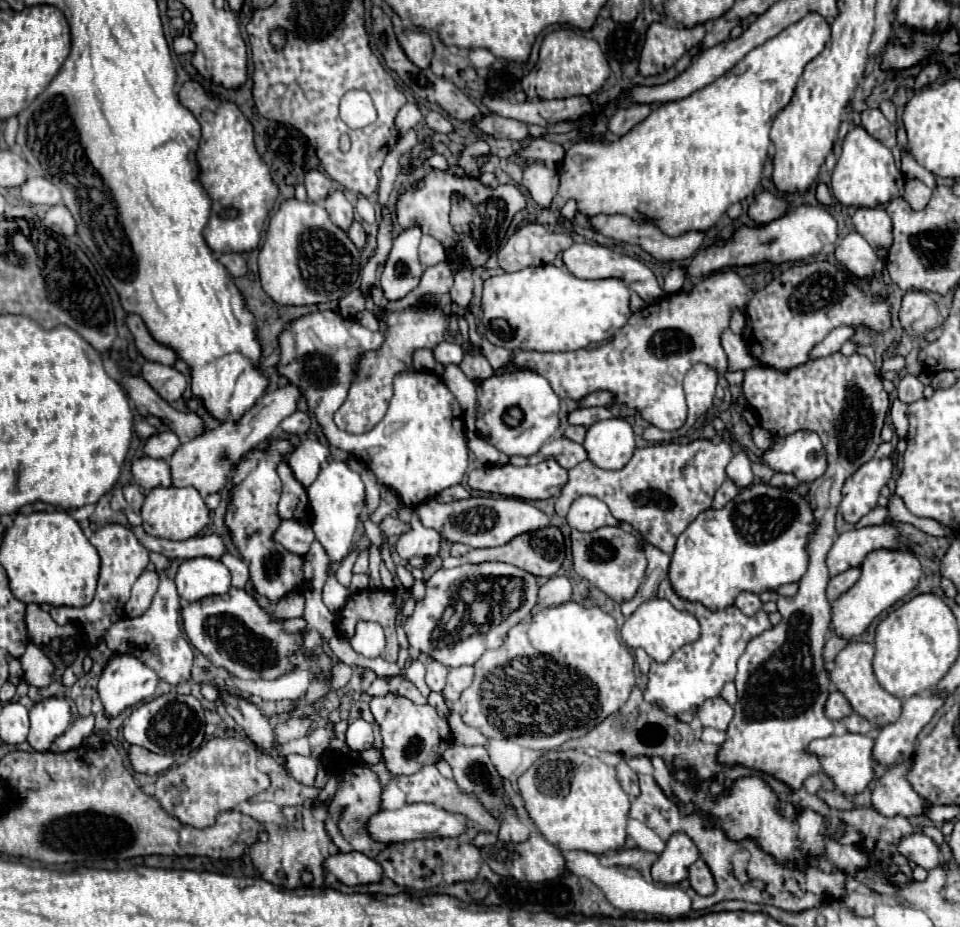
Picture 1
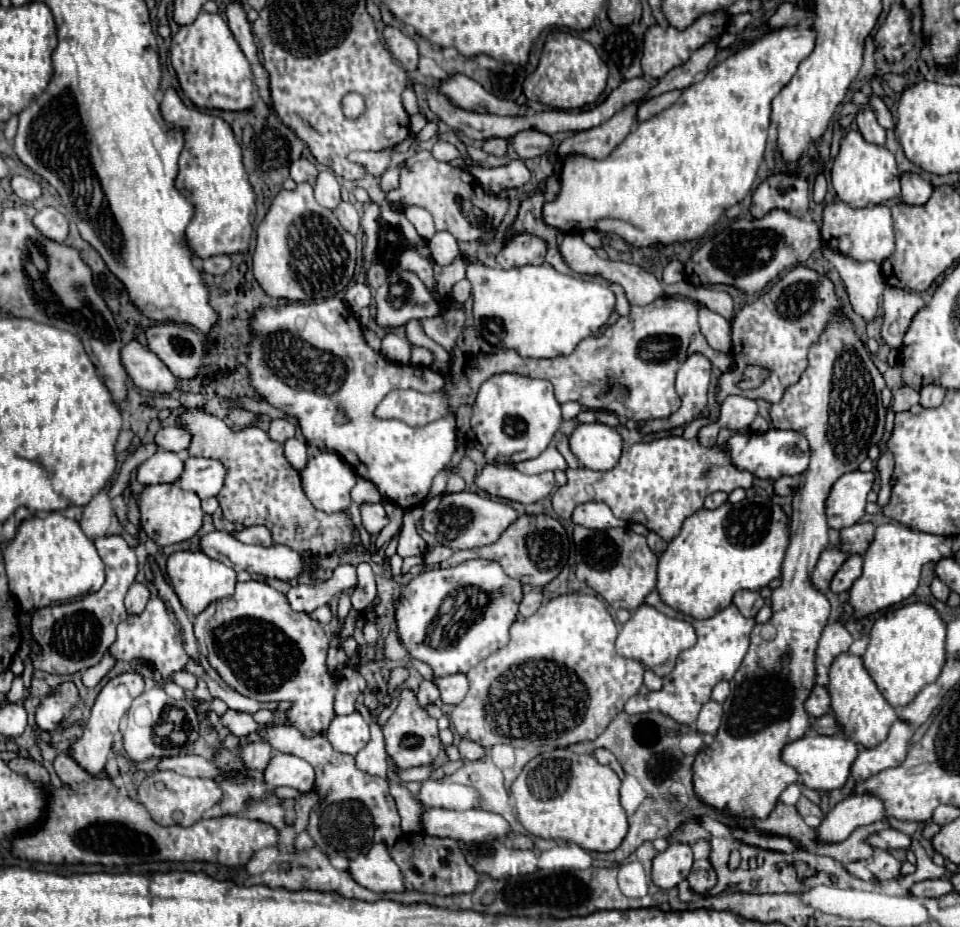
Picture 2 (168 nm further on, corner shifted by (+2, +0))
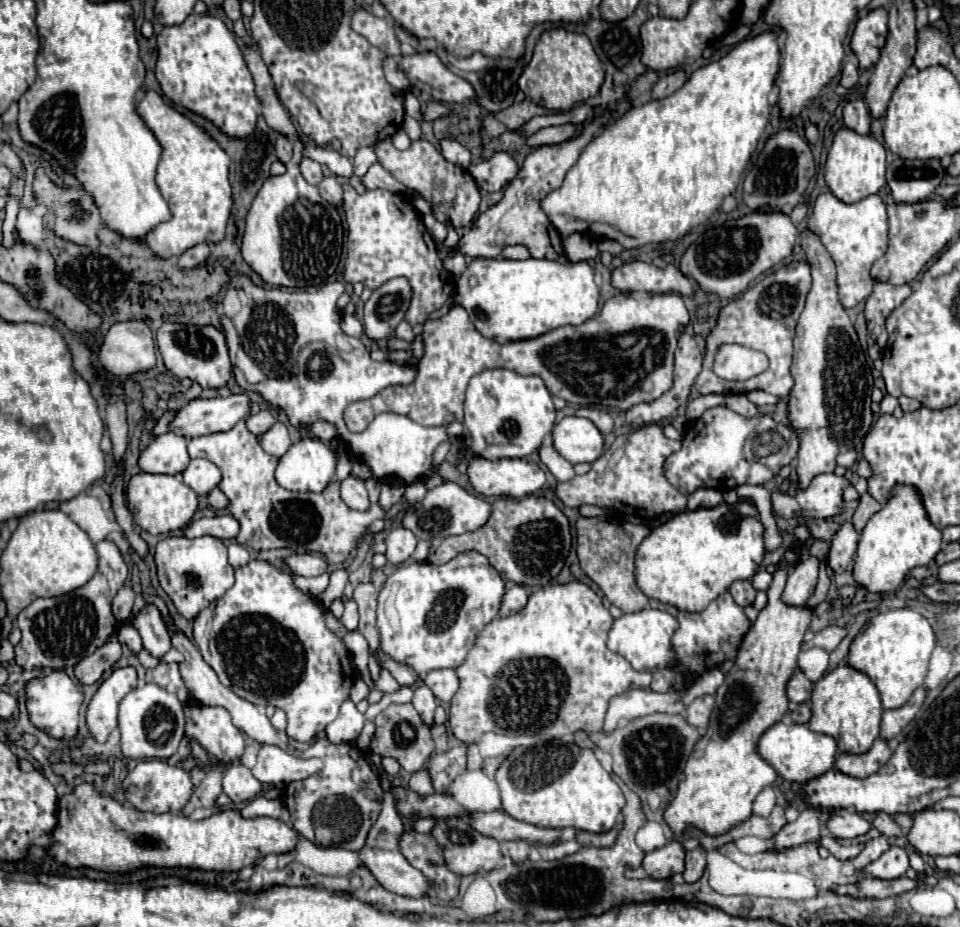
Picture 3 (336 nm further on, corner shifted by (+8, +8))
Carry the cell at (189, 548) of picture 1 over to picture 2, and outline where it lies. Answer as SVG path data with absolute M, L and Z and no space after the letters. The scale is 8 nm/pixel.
M213 531L213 533L205 535L201 539L201 551L211 555L213 559L219 559L221 563L227 563L235 571L245 569L249 573L259 573L259 575L271 577L271 579L291 581L291 579L297 579L303 573L303 557L297 551L293 551L289 547L283 547L283 545L271 545L271 547L245 545L245 543L239 543L237 539L231 539L231 535L223 533L223 531Z

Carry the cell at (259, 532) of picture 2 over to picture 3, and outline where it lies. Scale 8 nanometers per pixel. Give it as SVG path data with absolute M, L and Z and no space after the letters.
M233 515L201 517L187 527L185 537L211 535L211 537L219 537L219 539L235 539L237 531L239 531L239 523L237 523L237 519L233 519Z

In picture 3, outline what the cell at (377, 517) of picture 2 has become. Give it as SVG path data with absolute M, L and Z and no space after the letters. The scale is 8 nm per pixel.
M349 475L341 483L341 499L355 511L367 511L369 509L369 495L367 495L365 483L353 475Z

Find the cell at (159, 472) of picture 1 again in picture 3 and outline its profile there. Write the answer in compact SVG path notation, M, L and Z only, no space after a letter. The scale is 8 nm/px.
M175 433L159 435L139 457L139 467L145 473L177 475L189 465L187 441Z

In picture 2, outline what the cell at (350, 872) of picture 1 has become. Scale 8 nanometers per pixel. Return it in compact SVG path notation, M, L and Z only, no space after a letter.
M385 843L373 845L369 853L359 855L355 861L351 861L349 873L359 885L377 893L407 891L403 873L391 857L391 847Z

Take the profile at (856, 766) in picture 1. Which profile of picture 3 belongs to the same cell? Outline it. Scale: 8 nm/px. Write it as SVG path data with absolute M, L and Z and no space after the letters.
M779 721L763 733L763 737L757 743L757 751L767 763L771 763L777 769L777 773L783 779L795 783L807 783L809 779L821 777L825 775L825 771L833 769L837 757L837 741L829 735L811 731L807 725Z

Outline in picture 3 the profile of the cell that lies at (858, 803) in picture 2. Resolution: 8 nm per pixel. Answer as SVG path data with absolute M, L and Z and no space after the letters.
M807 807L805 811L801 811L801 815L793 821L787 823L775 837L775 849L783 849L783 847L797 847L803 843L817 843L825 831L825 821L831 819L831 811L823 811L823 809L813 809Z

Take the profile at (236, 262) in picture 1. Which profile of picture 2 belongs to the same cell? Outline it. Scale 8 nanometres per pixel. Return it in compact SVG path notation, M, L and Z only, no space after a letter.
M215 255L215 257L209 257L209 259L203 259L203 273L209 273L209 275L225 275L231 267L231 259L227 255Z

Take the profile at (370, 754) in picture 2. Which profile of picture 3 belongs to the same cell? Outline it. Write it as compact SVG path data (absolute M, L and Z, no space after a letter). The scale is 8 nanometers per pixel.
M393 785L389 791L395 797L399 815L409 821L423 819L423 817L451 817L451 815L467 817L467 811L447 795L433 793L433 795L423 797L411 791L409 787L393 787Z

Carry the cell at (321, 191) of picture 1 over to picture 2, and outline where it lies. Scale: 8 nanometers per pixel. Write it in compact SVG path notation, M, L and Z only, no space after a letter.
M297 159L291 163L291 179L295 183L301 183L303 179L307 179L311 185L315 185L315 175L317 175L317 167L313 163L309 163L307 159Z

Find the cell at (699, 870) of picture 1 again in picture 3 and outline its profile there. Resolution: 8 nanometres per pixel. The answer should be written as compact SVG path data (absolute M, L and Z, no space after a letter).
M703 847L695 849L695 851L687 851L685 855L685 871L683 871L683 879L687 883L695 883L701 879L703 871L707 867L707 851Z

